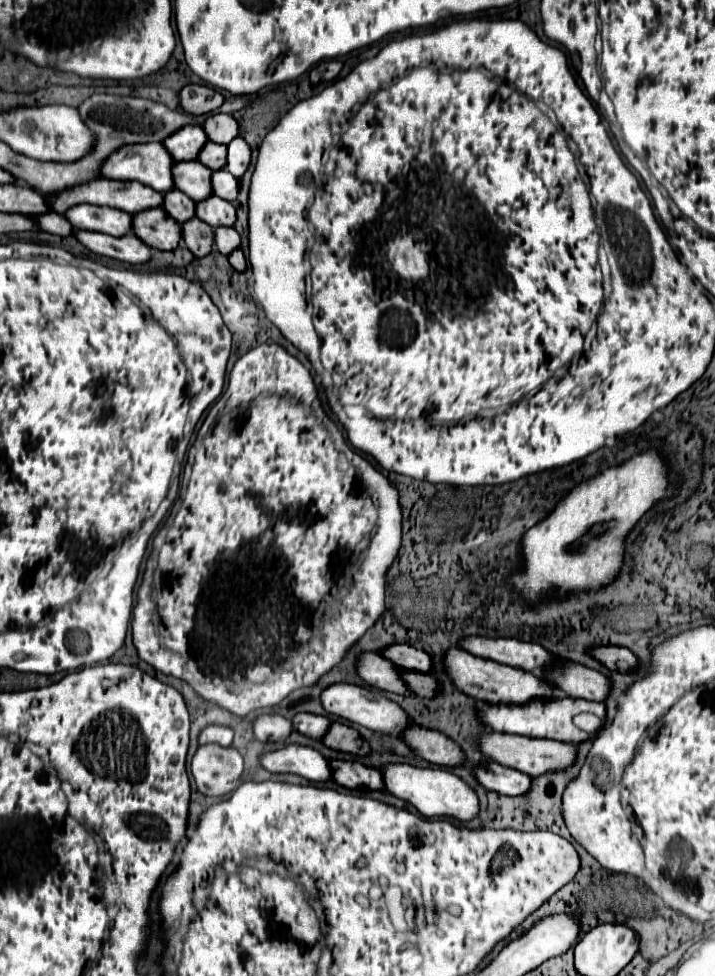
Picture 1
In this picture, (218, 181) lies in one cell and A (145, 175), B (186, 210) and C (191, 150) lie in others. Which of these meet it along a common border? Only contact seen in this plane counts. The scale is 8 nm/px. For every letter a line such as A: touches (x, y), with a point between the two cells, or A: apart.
A: apart
B: apart
C: apart

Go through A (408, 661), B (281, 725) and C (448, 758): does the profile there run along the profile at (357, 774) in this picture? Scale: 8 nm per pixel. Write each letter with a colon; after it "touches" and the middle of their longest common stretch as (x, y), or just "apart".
A: apart
B: apart
C: apart

